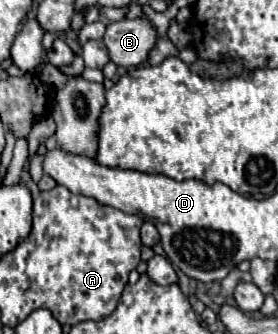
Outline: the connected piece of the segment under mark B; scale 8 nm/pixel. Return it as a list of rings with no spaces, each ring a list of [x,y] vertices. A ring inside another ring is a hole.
[[[123,19],[109,23],[105,31],[105,45],[109,57],[115,65],[121,67],[139,67],[147,61],[151,49],[155,47],[159,33],[149,19]]]

